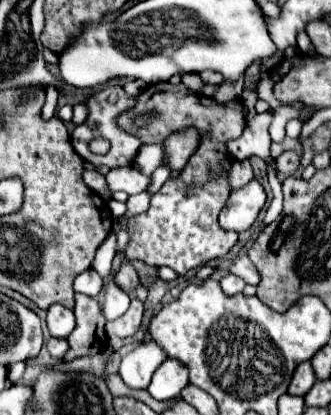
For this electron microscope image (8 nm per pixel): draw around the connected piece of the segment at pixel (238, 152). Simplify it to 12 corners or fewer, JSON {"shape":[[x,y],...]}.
{"shape":[[272,109],[248,121],[242,137],[228,143],[238,161],[258,155],[270,163]]}

